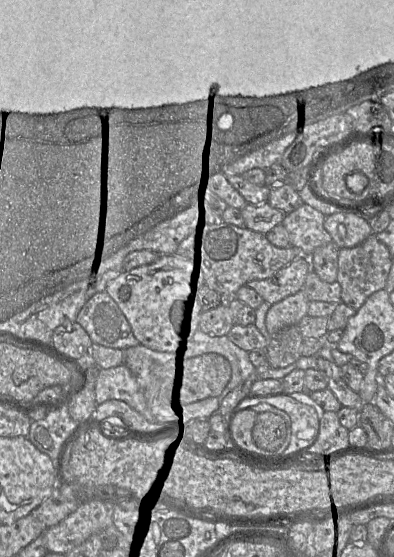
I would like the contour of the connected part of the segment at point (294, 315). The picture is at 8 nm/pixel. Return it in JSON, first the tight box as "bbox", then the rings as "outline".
{"bbox":[266,289,310,336],"outline":[[[302,289],[273,304],[266,318],[268,333],[273,336],[282,329],[298,325],[308,315],[310,303]]]}

